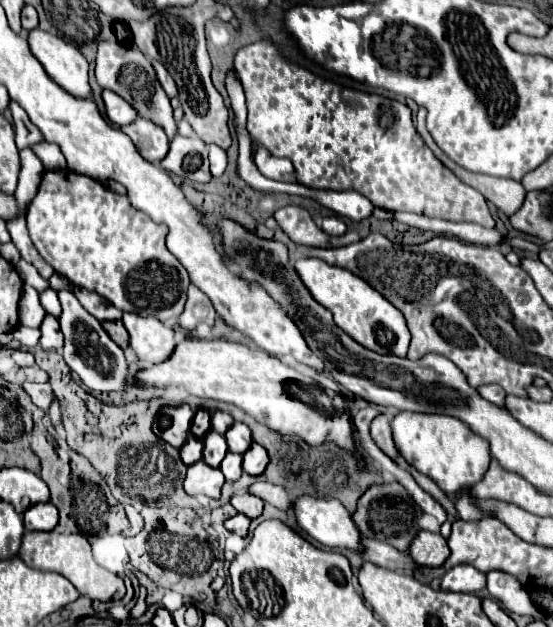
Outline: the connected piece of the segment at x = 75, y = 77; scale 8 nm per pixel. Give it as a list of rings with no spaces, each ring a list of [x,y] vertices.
[[[41,29],[29,31],[27,39],[33,55],[59,87],[73,97],[93,99],[93,91],[87,81],[89,63],[75,43]]]

